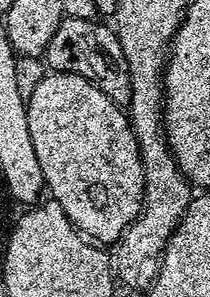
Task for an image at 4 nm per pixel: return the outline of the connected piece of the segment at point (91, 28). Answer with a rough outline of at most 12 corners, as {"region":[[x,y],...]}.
{"region":[[64,17],[45,65],[81,75],[113,103],[131,104],[118,33]]}

